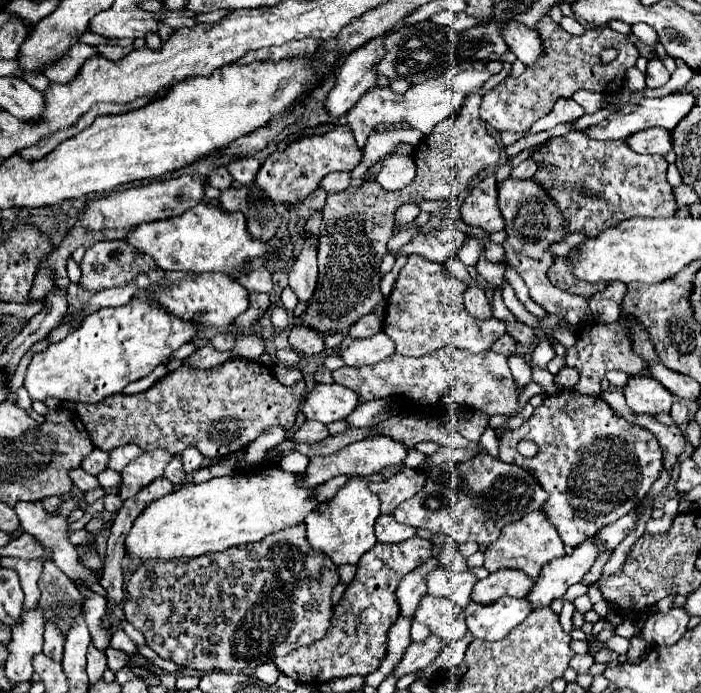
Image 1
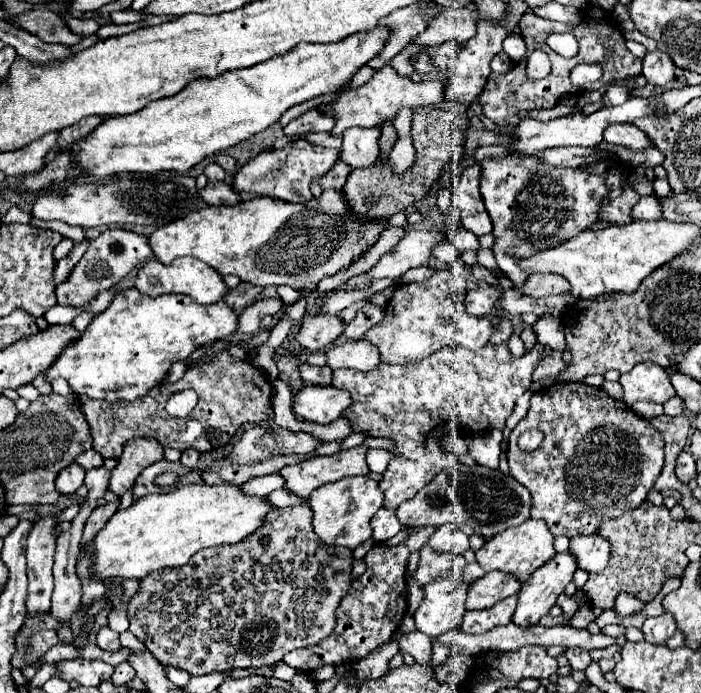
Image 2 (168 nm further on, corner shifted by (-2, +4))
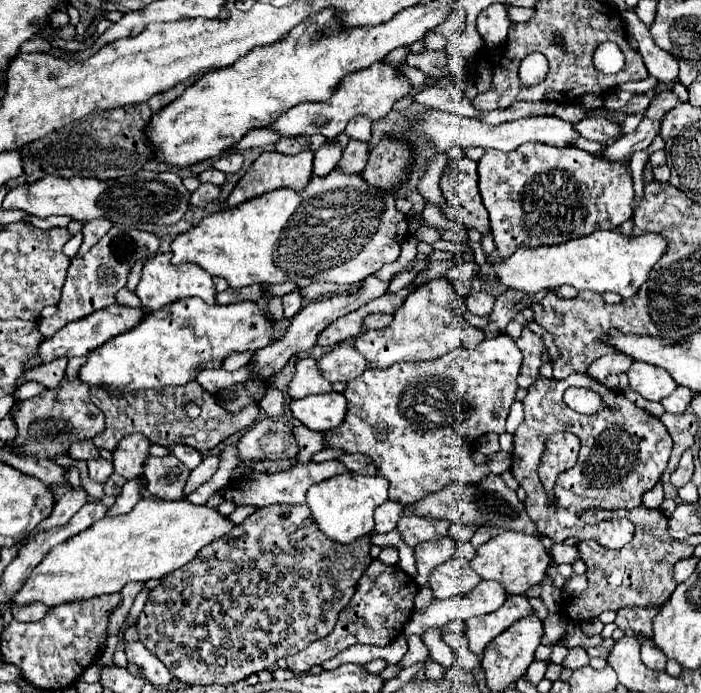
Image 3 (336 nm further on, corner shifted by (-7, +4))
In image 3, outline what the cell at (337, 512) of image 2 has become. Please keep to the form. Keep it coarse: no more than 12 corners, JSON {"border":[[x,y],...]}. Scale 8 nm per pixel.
{"border":[[350,472],[308,490],[318,528],[350,544],[374,532],[384,476]]}

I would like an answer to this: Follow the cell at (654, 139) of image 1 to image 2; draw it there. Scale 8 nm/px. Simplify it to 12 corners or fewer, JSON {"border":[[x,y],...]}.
{"border":[[609,124],[603,140],[633,150],[649,138],[633,124]]}

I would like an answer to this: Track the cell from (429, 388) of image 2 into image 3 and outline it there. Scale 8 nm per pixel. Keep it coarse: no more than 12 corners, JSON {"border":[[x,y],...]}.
{"border":[[508,334],[368,368],[326,448],[368,454],[390,500],[480,482],[504,432]]}

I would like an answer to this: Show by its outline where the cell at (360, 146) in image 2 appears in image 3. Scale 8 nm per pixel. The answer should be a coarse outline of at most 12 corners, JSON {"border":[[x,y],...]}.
{"border":[[354,116],[346,134],[350,140],[370,142],[372,120]]}

